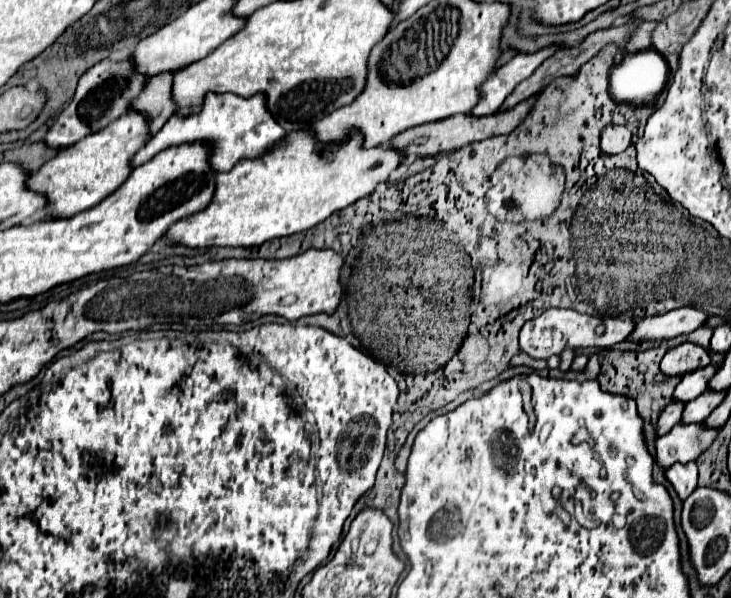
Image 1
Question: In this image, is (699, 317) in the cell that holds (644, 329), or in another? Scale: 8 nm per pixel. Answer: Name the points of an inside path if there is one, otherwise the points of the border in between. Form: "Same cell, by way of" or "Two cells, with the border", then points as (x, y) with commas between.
Same cell, by way of (688, 323)

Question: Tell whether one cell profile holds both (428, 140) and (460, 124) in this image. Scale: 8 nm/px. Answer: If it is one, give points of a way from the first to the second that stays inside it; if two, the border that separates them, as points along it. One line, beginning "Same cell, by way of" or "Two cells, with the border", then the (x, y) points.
Same cell, by way of (445, 135)

